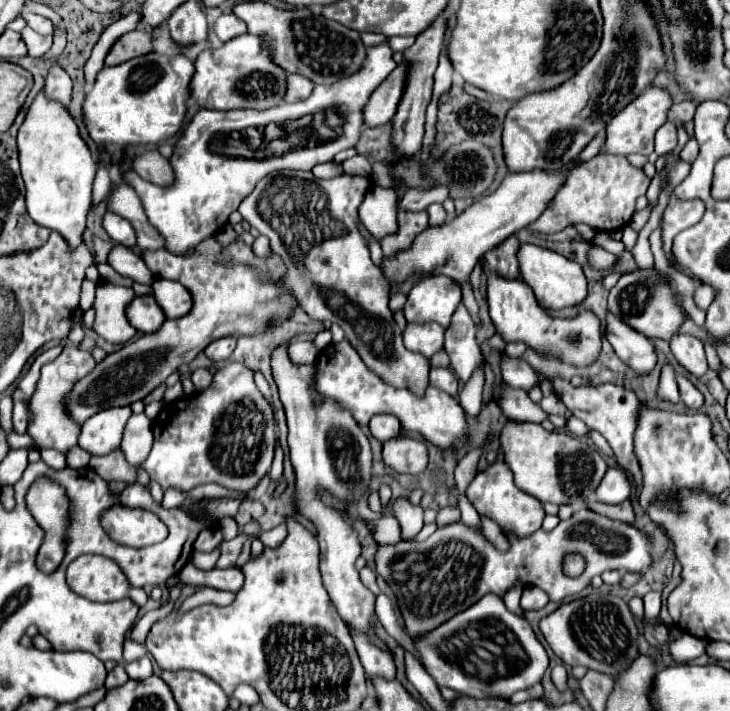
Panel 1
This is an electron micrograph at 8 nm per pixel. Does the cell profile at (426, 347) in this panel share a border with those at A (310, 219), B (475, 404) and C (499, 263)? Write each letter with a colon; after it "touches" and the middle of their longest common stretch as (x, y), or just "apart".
A: touches (411, 350)
B: apart
C: apart

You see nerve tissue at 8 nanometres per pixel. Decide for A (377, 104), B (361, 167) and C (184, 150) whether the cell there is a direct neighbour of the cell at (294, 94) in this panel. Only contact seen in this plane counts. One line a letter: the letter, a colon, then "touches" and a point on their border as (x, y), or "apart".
A: apart
B: apart
C: touches (303, 98)

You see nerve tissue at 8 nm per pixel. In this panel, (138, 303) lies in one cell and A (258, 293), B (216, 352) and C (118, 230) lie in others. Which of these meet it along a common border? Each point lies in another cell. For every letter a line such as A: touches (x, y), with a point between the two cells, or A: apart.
A: touches (154, 331)
B: apart
C: apart

